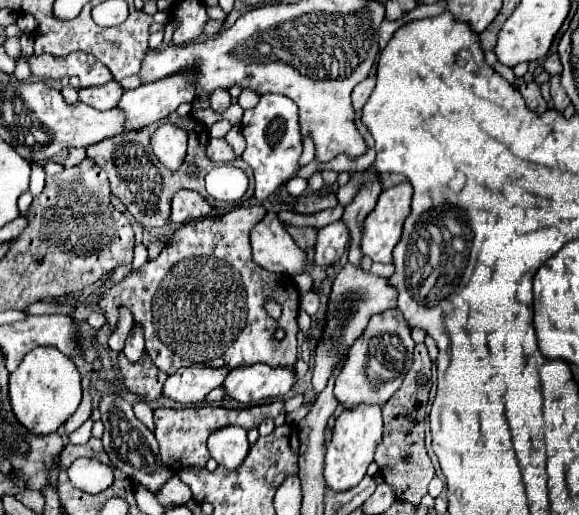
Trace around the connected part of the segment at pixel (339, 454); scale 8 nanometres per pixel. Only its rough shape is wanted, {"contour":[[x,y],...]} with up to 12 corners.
{"contour":[[382,407],[346,409],[326,447],[334,491],[362,481],[382,441]]}

